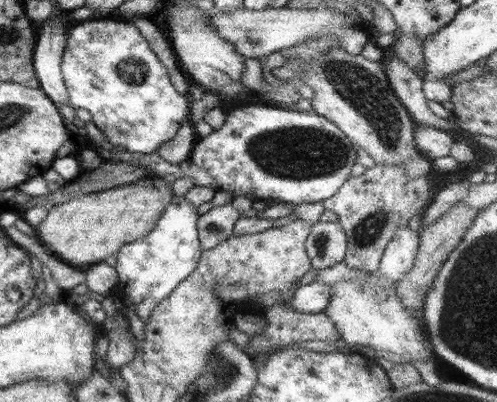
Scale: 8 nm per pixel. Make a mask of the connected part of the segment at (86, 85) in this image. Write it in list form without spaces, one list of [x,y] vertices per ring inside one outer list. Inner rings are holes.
[[[115,17],[88,19],[70,25],[61,69],[68,89],[69,105],[89,111],[93,123],[107,136],[109,142],[116,146],[122,145],[128,151],[155,153],[163,143],[175,137],[181,121],[188,120],[190,98],[185,98],[175,90],[169,80],[168,69],[153,53],[139,28],[127,20]]]

